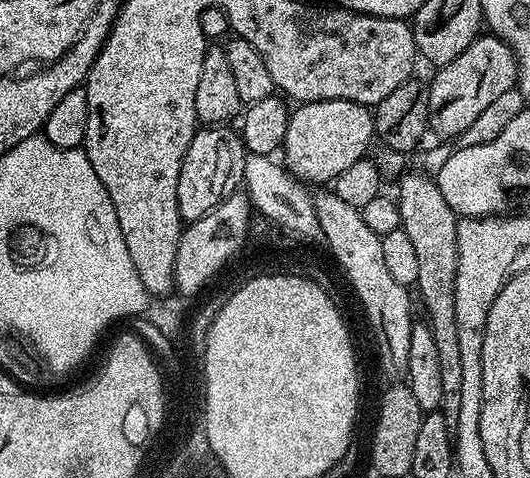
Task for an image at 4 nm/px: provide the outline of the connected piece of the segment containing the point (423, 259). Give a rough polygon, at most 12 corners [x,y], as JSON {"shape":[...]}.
{"shape":[[401,174],[400,227],[418,257],[449,425],[462,409],[454,313],[458,216],[431,174]]}

